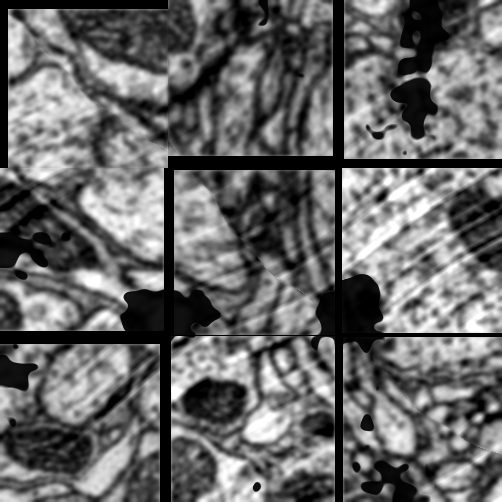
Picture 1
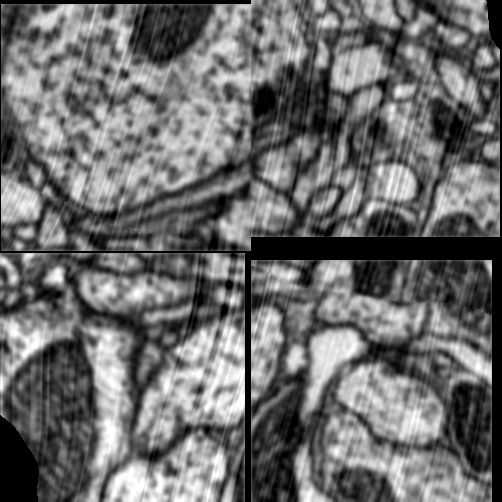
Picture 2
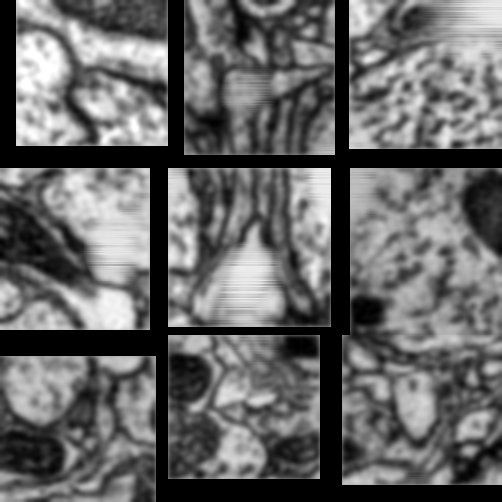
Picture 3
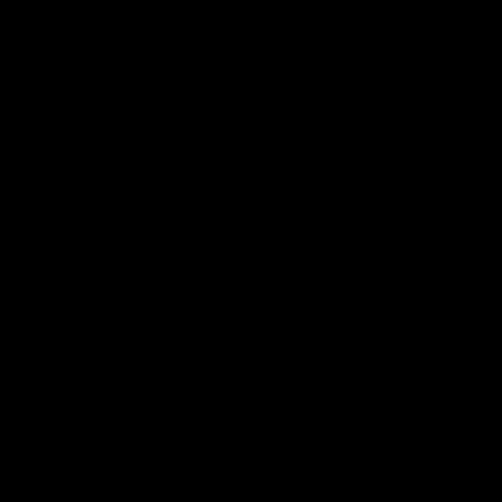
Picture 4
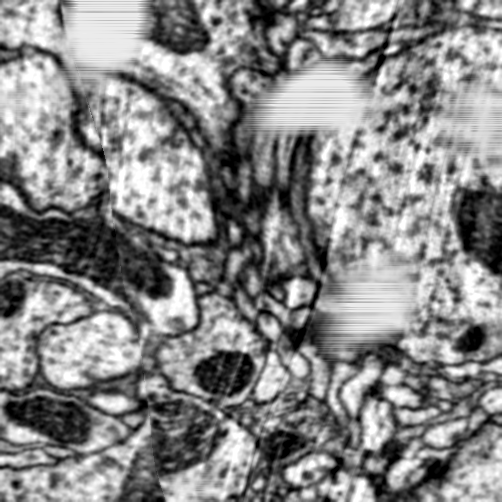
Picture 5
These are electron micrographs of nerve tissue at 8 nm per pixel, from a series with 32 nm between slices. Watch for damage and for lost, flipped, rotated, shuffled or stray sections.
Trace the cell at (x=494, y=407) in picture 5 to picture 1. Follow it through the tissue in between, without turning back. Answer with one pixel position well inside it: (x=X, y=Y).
(x=491, y=405)

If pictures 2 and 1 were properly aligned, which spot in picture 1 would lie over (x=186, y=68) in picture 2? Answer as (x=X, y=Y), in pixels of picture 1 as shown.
(x=439, y=233)

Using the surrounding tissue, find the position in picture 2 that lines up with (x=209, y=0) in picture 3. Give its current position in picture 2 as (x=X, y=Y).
(x=25, y=328)

